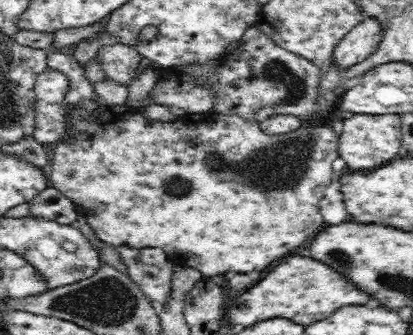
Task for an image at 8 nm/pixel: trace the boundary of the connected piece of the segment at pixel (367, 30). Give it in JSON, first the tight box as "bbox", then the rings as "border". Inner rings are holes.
{"bbox":[331,16,383,69],"border":[[[370,16],[340,40],[338,46],[334,48],[331,62],[334,62],[338,69],[349,69],[372,56],[382,38],[383,30],[378,19]]]}

